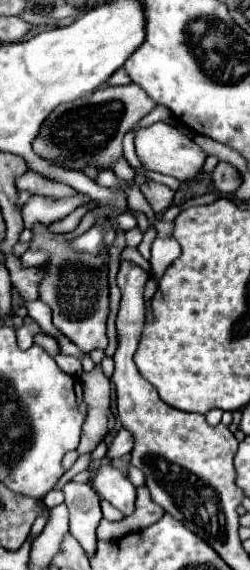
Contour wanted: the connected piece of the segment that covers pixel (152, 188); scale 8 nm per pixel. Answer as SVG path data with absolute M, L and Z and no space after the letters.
M153 179L145 181L145 183L141 185L141 191L143 191L145 199L149 201L149 205L151 205L151 209L153 209L155 213L163 213L163 211L171 205L173 195L175 195L167 185L161 185L161 183L153 181Z

